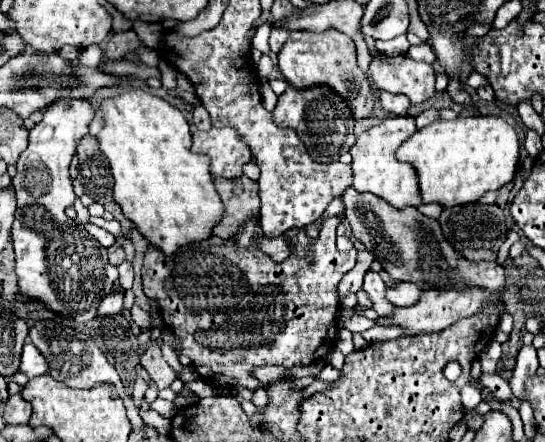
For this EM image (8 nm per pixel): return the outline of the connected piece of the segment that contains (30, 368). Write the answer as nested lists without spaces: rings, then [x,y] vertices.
[[[25,343],[25,347],[23,347],[19,371],[25,373],[29,379],[47,373],[47,361],[45,361],[45,357],[37,351],[37,347],[35,347],[33,343]]]

